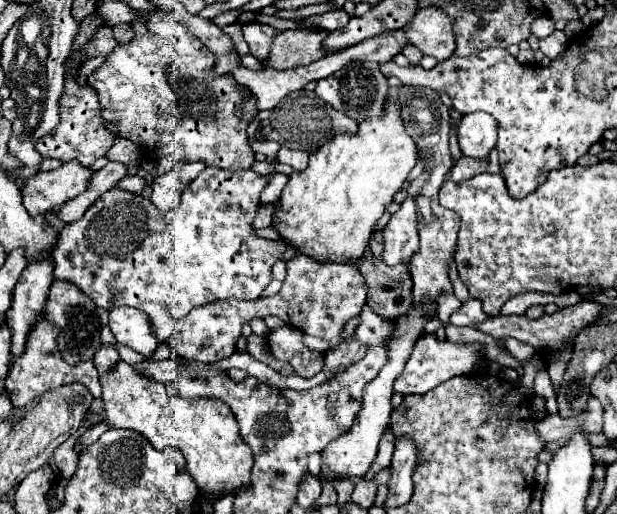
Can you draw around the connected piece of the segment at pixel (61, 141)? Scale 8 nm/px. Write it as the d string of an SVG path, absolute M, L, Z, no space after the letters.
M77 70L65 76L65 94L61 96L61 124L57 124L57 130L53 130L53 134L37 142L37 152L43 158L57 158L63 162L79 158L85 166L91 166L97 158L107 154L115 138L101 120L101 106L97 100L97 92L91 86L79 86L75 78Z

